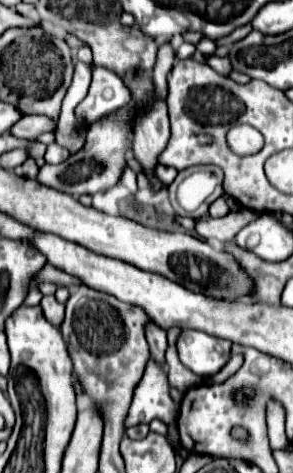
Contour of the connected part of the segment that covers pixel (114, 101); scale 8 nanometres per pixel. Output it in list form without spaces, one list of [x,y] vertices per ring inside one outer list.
[[[107,67],[93,69],[93,81],[87,97],[77,105],[75,115],[81,125],[89,125],[115,109],[125,107],[131,101],[131,93],[123,79]]]

